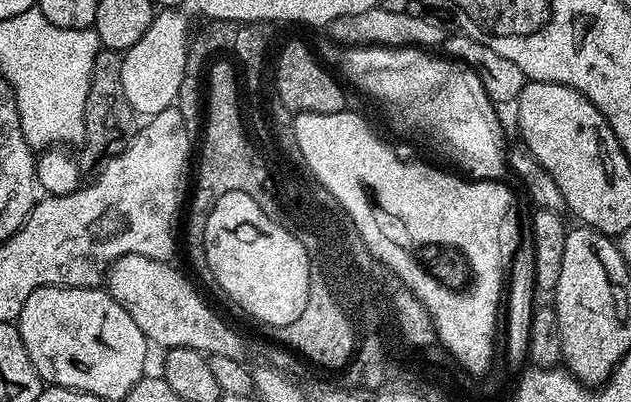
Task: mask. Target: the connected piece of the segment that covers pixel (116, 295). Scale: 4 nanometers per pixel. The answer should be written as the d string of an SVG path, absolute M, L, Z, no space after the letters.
M131 253L113 262L106 274L105 288L117 303L131 316L139 330L152 345L163 346L165 350L175 347L195 348L208 356L230 357L231 360L246 359L242 338L203 300L196 288L166 261Z

